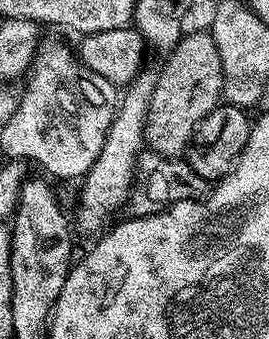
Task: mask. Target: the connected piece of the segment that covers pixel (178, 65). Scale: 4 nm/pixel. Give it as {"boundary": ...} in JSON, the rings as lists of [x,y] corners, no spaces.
{"boundary":[[[187,32],[169,50],[162,69],[157,70],[156,87],[152,87],[152,97],[148,103],[146,116],[145,148],[162,157],[182,157],[189,150],[190,138],[196,127],[218,108],[222,96],[222,68],[220,55],[209,32]]]}

